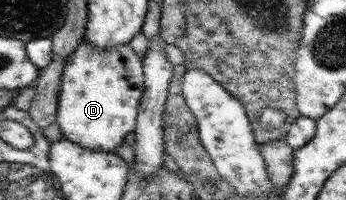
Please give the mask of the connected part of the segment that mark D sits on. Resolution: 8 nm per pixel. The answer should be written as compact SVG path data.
M84 37L62 74L57 123L63 139L86 149L116 152L126 134L135 129L144 80L143 61L129 43L99 49Z

